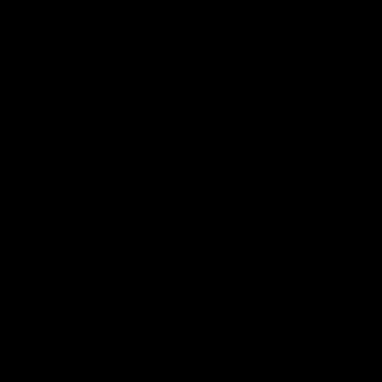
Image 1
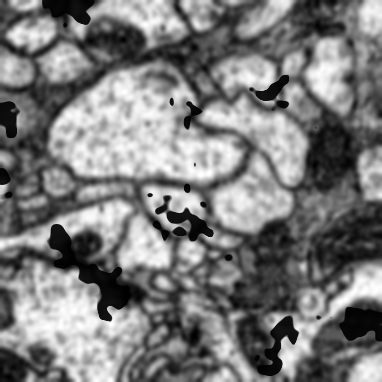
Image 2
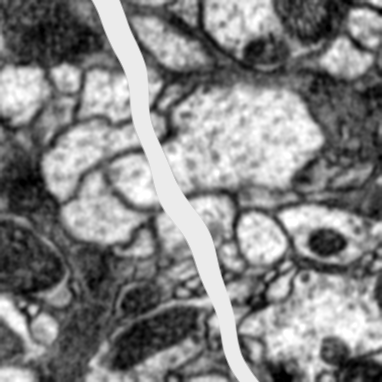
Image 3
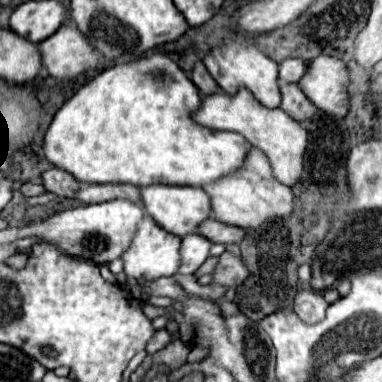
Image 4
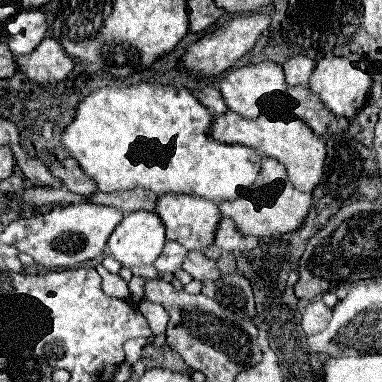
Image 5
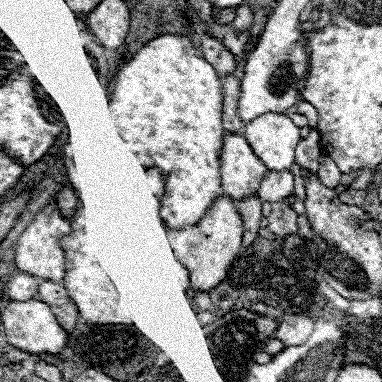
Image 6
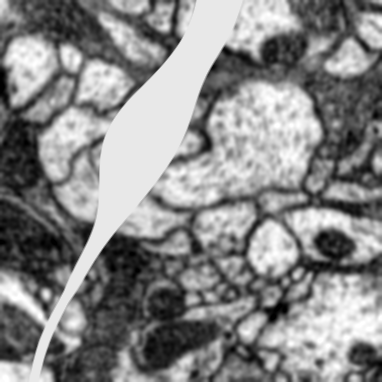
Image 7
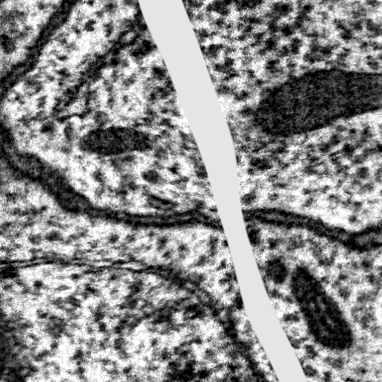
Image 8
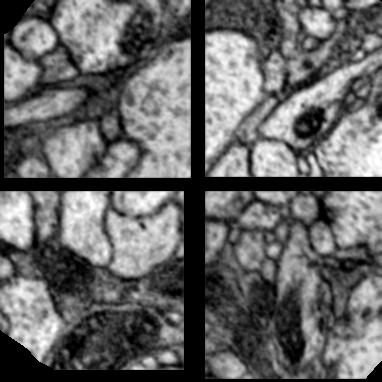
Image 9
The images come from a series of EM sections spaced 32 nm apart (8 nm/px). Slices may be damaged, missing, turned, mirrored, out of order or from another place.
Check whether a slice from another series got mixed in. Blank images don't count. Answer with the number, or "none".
8

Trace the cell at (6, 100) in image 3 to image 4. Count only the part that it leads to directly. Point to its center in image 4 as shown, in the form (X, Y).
(324, 82)

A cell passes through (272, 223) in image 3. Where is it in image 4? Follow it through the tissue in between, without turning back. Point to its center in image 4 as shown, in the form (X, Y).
(151, 257)

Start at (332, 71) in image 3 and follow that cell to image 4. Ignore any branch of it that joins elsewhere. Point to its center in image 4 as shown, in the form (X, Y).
(67, 54)

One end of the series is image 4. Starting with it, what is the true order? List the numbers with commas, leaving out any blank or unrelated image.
4, 2, 6, 9, 7, 5, 3

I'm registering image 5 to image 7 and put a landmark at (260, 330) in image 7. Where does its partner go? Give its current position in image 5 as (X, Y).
(146, 318)

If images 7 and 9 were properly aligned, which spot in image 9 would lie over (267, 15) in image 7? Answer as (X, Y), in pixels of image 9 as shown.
(103, 26)

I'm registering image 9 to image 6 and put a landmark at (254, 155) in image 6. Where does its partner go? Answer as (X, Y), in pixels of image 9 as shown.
(249, 170)

